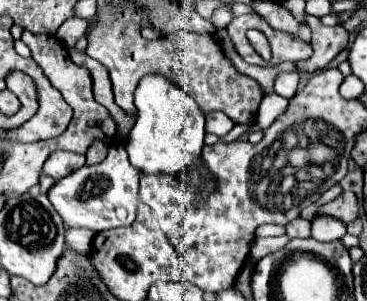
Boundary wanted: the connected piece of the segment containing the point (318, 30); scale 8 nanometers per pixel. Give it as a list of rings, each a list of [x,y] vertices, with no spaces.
[[[306,16],[306,22],[312,30],[312,48],[314,48],[314,54],[308,58],[307,61],[300,61],[298,71],[302,72],[317,72],[327,67],[330,60],[346,48],[348,44],[348,32],[344,30],[344,26],[324,26],[320,22],[320,18],[314,18],[314,16]]]

